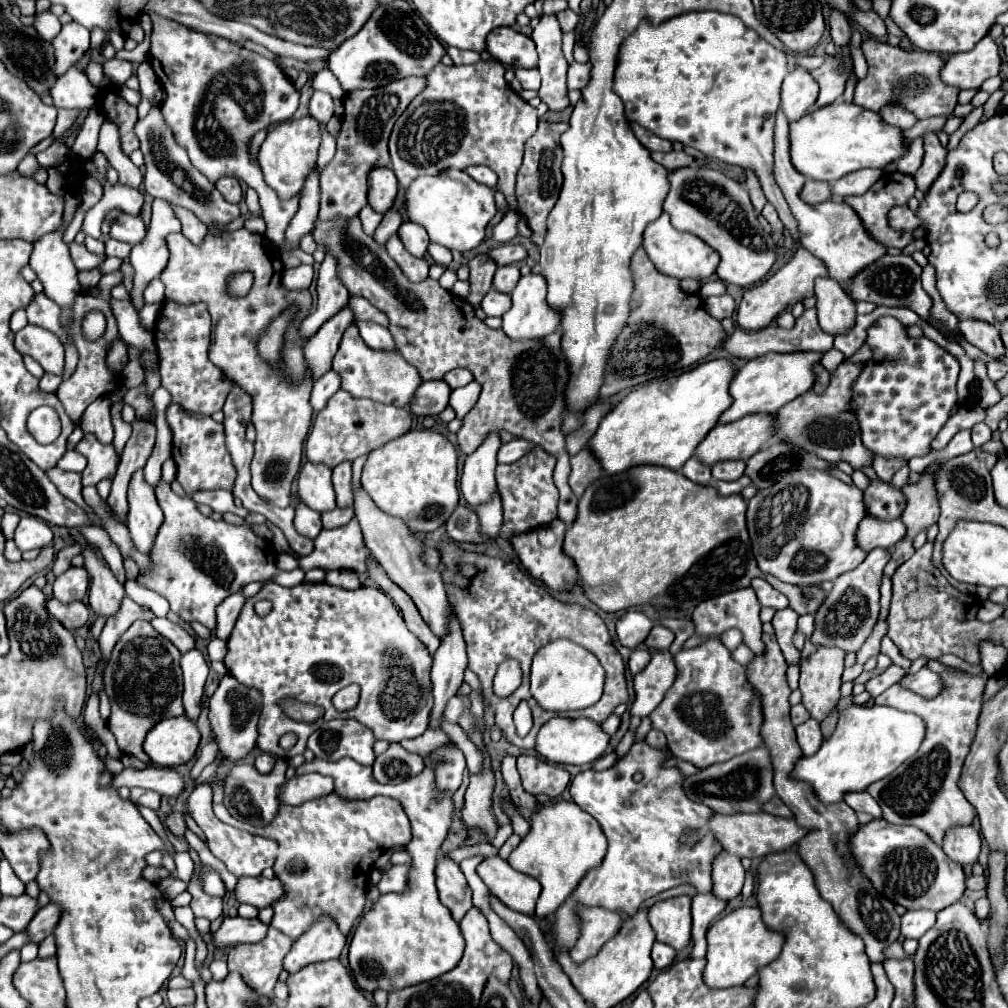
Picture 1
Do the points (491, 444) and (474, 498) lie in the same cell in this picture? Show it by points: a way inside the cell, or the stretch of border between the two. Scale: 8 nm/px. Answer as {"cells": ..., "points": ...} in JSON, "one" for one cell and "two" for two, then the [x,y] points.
{"cells":"one","points":[[476,498]]}

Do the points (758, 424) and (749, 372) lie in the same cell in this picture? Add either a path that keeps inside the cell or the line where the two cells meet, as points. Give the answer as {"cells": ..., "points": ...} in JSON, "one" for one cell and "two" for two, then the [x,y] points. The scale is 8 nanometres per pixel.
{"cells":"two","points":[[717,424],[733,423],[738,419],[742,419],[742,417],[747,417],[748,415],[755,415],[758,413],[773,414]]}

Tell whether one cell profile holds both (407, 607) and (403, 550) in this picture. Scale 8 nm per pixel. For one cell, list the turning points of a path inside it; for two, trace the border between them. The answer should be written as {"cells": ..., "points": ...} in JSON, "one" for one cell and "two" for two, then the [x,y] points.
{"cells":"two","points":[[372,561],[380,564],[389,580],[392,580],[412,598],[425,624],[428,625],[434,635],[440,638]]}

